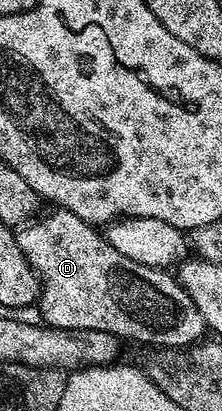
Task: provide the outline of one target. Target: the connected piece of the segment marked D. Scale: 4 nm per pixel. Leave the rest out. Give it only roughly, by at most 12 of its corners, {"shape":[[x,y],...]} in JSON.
{"shape":[[65,208],[16,232],[50,328],[184,350],[205,335],[169,271]]}

